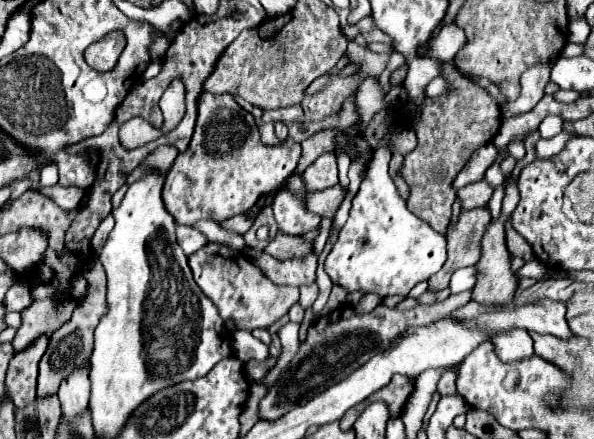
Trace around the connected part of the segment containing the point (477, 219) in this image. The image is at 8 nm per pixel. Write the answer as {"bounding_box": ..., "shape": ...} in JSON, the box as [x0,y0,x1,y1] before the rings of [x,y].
{"bounding_box":[428,208,492,290],"shape":[[[476,208],[468,212],[460,212],[458,222],[448,226],[446,240],[448,240],[448,260],[444,268],[428,280],[430,290],[444,290],[450,284],[450,276],[454,270],[472,266],[478,262],[482,254],[482,236],[492,222],[492,216],[486,208]]]}

